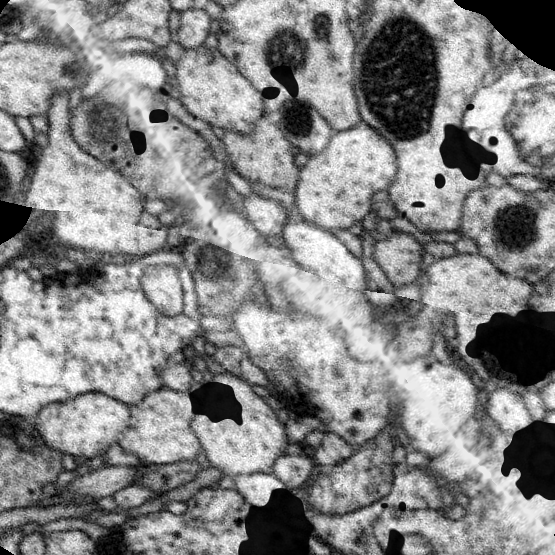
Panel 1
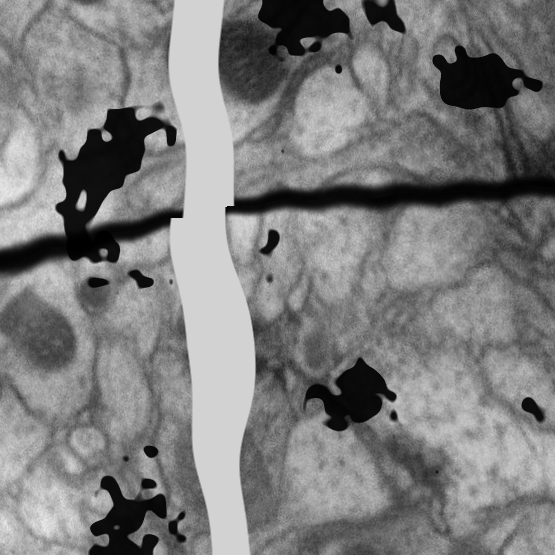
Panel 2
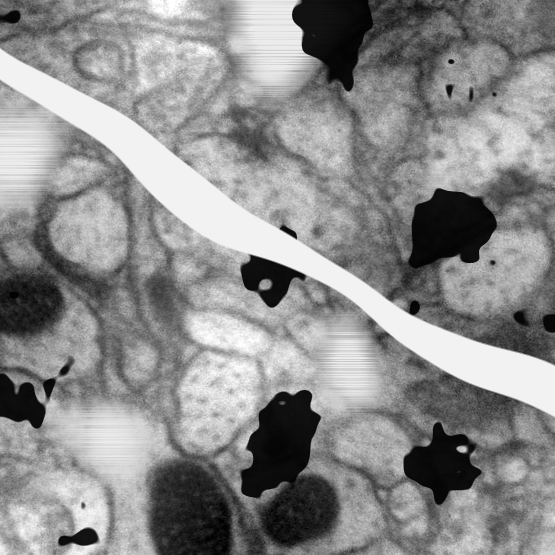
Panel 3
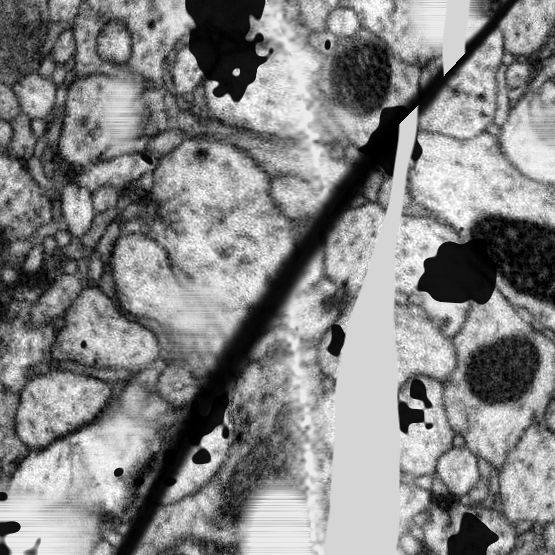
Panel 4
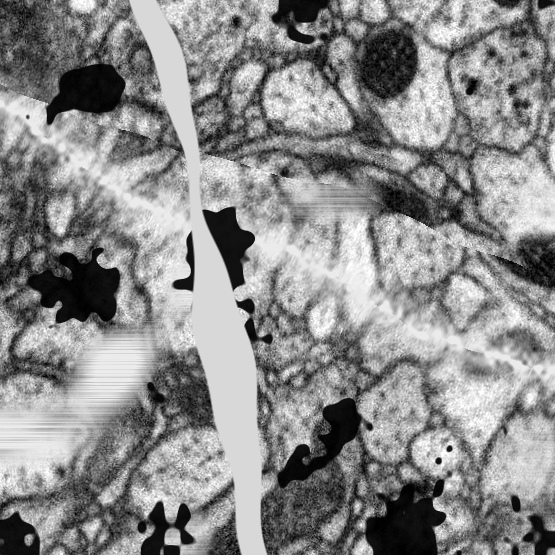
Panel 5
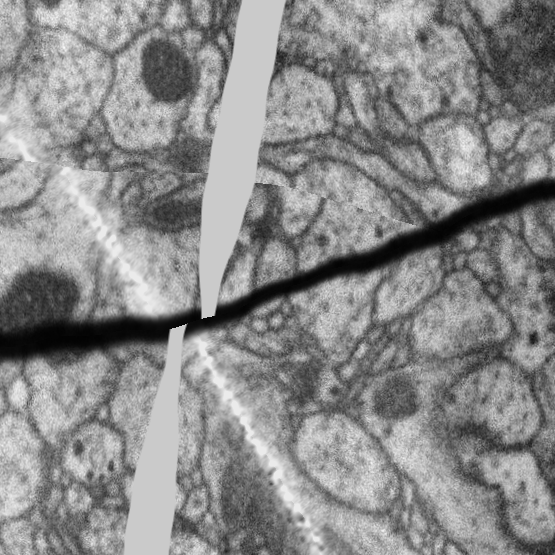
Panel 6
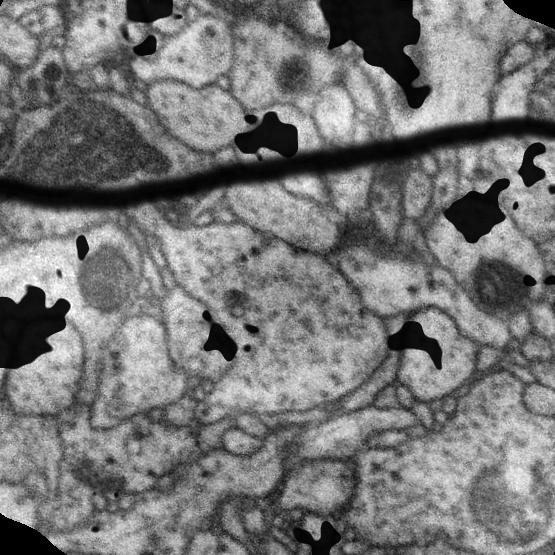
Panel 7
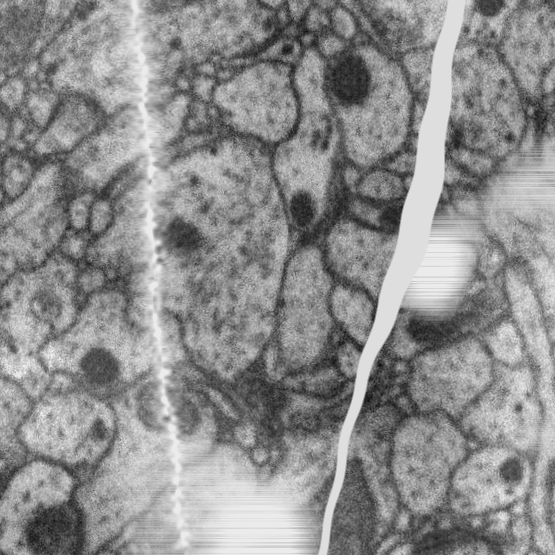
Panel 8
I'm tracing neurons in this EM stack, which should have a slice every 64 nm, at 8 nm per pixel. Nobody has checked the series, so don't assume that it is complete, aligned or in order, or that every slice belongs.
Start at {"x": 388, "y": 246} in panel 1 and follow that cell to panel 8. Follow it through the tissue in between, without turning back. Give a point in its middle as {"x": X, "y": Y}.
{"x": 378, "y": 186}

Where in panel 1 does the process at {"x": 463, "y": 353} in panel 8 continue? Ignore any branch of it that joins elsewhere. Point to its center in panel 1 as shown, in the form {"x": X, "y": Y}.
{"x": 264, "y": 156}

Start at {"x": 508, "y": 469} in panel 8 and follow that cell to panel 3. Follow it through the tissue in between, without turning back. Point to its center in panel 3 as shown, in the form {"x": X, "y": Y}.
{"x": 405, "y": 500}

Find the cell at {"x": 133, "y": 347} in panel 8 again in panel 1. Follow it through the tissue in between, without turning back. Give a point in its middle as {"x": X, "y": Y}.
{"x": 158, "y": 433}

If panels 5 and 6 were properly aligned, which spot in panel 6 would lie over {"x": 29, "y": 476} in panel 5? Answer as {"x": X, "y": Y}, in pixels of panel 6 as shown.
{"x": 484, "y": 466}

